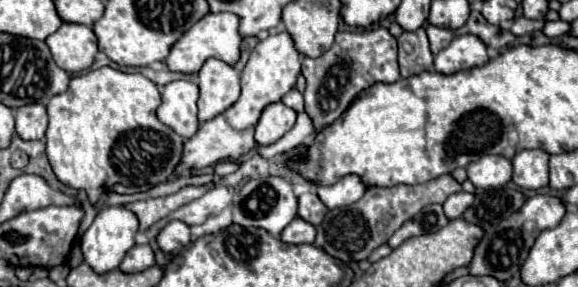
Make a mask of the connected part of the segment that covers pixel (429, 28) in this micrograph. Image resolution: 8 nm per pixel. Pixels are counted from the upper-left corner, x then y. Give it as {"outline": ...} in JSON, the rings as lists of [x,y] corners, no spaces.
{"outline":[[[426,24],[426,34],[428,34],[428,40],[430,40],[430,48],[432,48],[432,54],[438,54],[442,48],[446,48],[452,38],[454,38],[454,32],[448,30],[448,28],[438,28],[438,26],[432,26],[432,24]]]}

